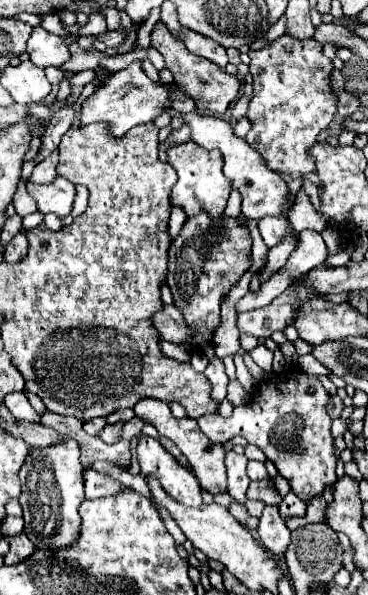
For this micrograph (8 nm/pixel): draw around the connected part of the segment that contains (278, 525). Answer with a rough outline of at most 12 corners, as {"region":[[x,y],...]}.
{"region":[[265,506],[259,518],[259,540],[281,560],[291,532],[277,506]]}

